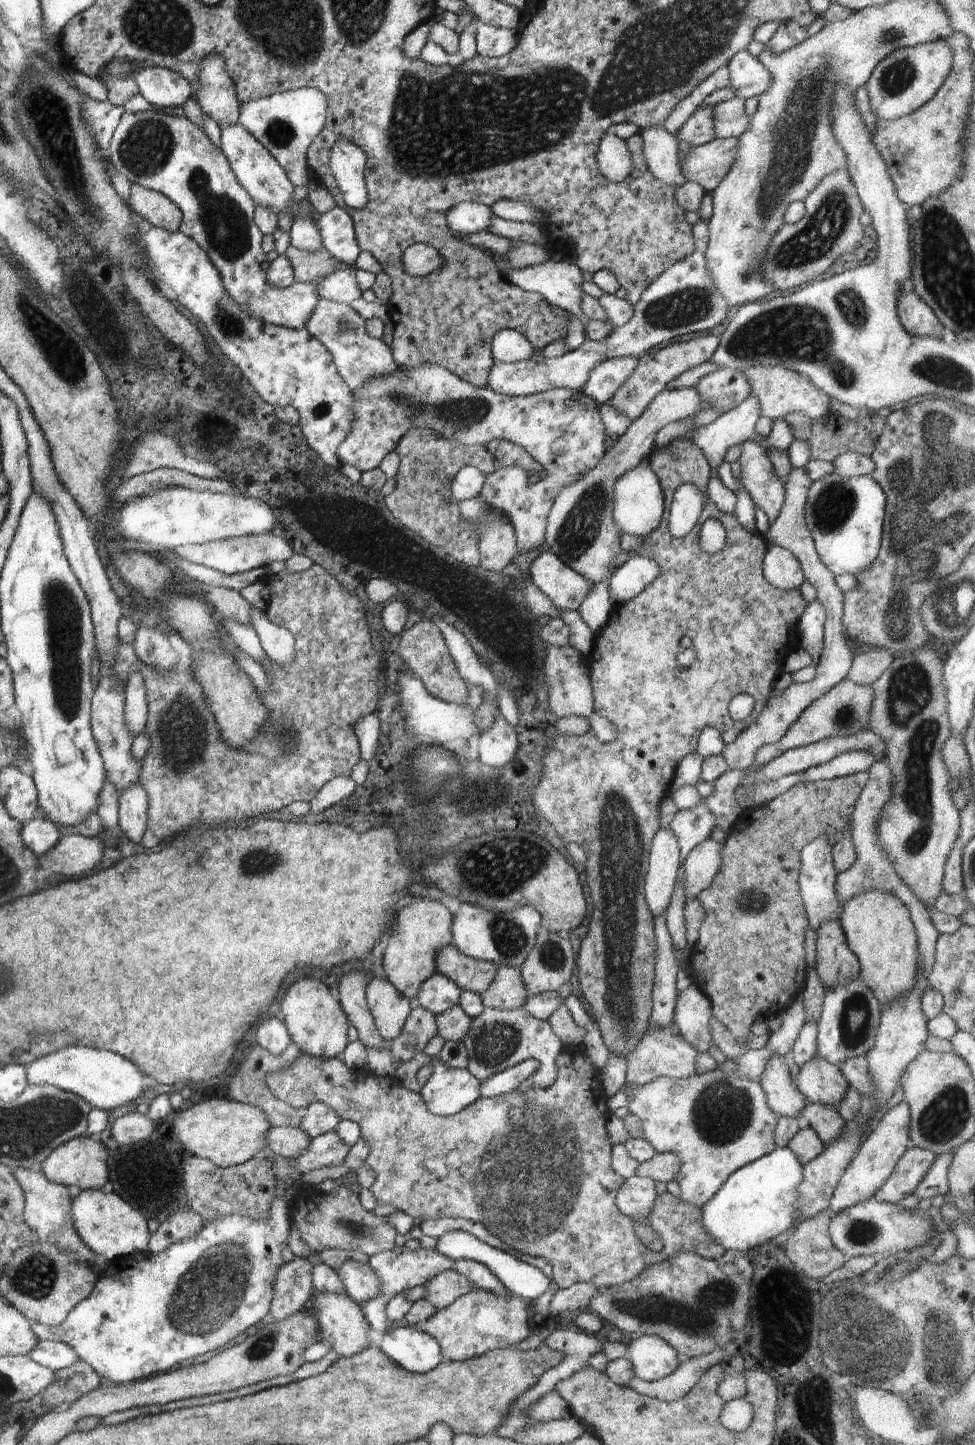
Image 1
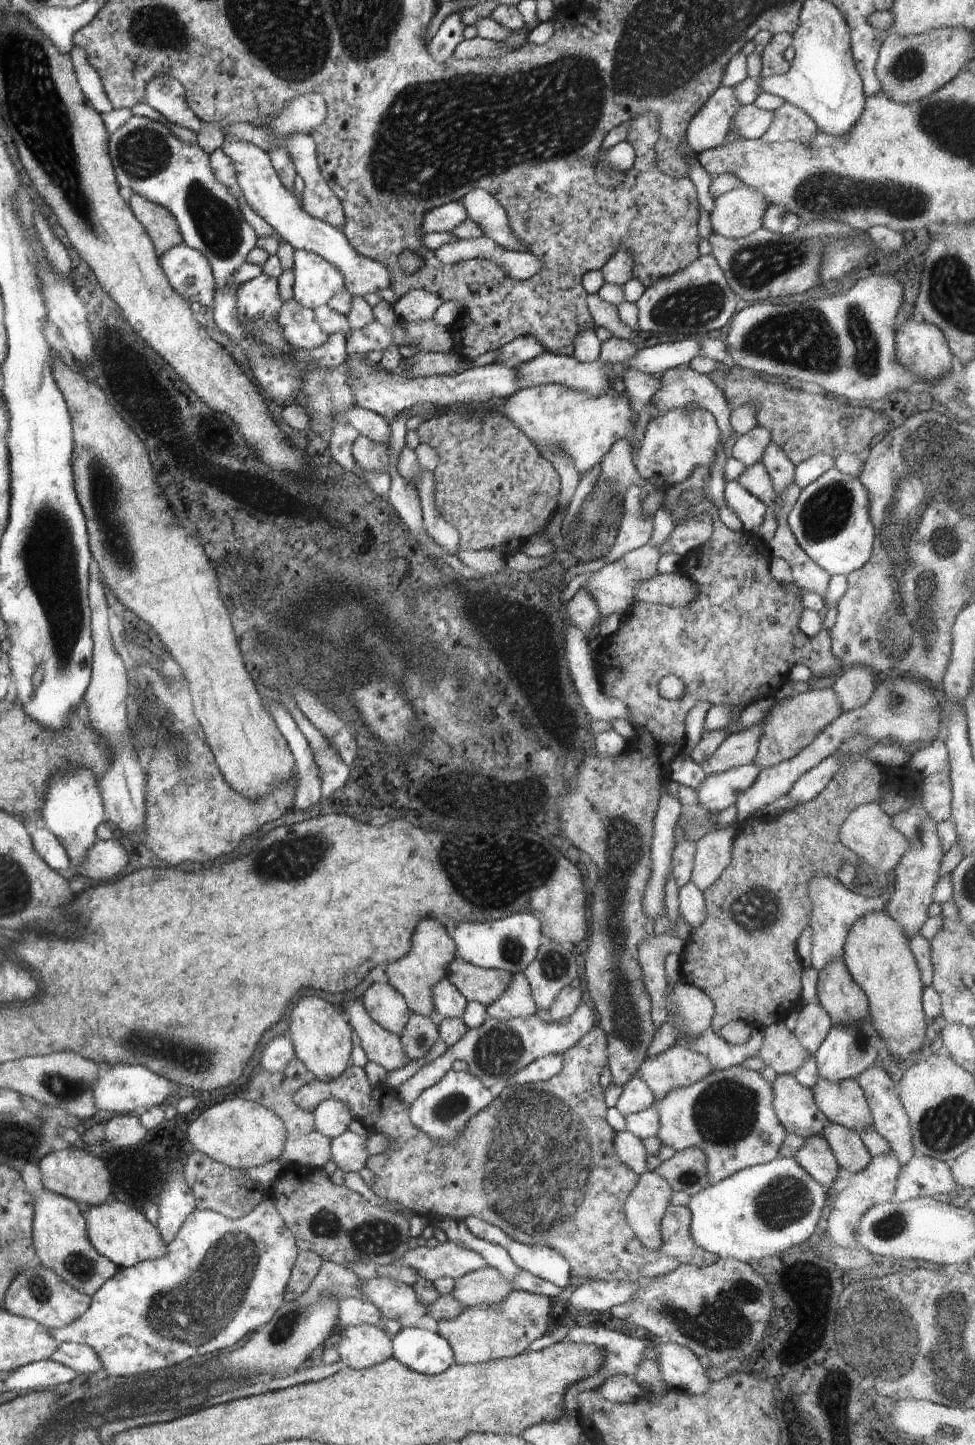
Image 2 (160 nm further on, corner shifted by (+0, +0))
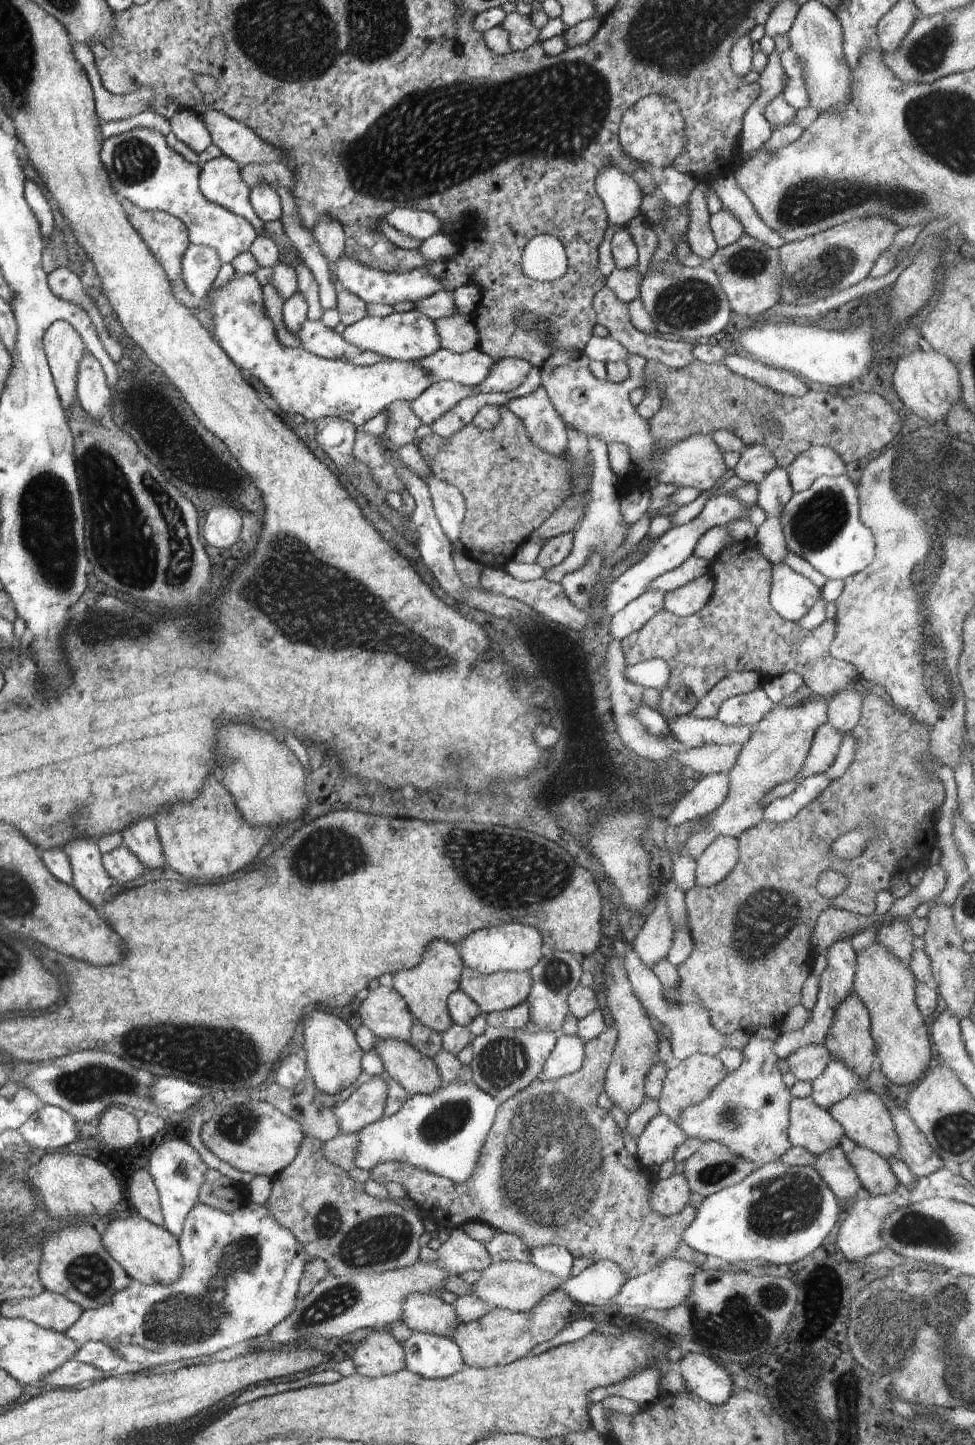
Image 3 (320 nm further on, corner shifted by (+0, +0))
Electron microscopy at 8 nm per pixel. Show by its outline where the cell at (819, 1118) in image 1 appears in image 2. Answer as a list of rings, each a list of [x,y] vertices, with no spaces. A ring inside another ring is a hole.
[[[827,1120],[823,1137],[830,1145],[840,1168],[846,1168],[855,1175],[870,1164],[873,1156],[864,1146],[861,1136],[853,1130]]]

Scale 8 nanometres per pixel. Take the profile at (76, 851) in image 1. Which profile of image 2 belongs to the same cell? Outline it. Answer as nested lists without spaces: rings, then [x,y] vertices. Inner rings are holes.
[[[97,840],[88,851],[84,862],[72,870],[94,880],[112,880],[123,874],[129,855],[129,850],[123,846],[122,840]]]

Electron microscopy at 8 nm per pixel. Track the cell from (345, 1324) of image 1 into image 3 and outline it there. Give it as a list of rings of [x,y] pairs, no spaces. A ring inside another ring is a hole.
[[[374,1331],[354,1351],[353,1360],[358,1374],[368,1378],[386,1376],[406,1368],[405,1352],[391,1333]]]

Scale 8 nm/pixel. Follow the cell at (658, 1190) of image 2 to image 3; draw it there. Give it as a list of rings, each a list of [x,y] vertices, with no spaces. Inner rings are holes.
[[[680,1173],[656,1182],[651,1190],[650,1204],[662,1216],[673,1215],[689,1204],[691,1194],[688,1181]]]

